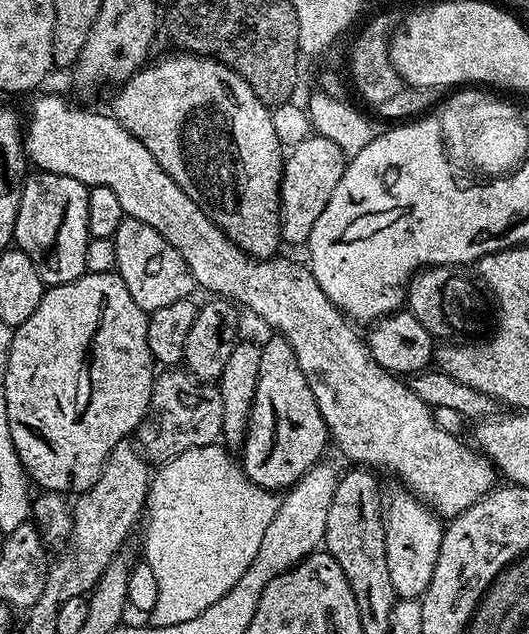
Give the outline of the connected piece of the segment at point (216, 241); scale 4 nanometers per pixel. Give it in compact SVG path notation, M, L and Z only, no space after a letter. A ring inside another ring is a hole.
M38 96L30 104L30 121L24 124L24 143L29 163L35 169L64 174L76 178L87 186L108 186L116 193L123 213L131 220L144 222L152 226L160 238L164 238L184 258L199 289L207 288L210 294L218 298L233 298L239 305L243 304L250 312L255 312L277 335L285 338L308 378L312 398L320 406L320 414L326 423L329 439L355 465L365 466L371 470L394 472L401 487L412 496L417 496L422 503L434 509L442 518L459 516L468 506L476 503L481 496L487 496L495 487L496 469L481 451L469 448L459 437L440 430L436 426L433 411L409 386L405 379L395 373L381 368L366 349L366 341L353 323L348 322L342 311L320 290L320 282L310 273L305 263L297 264L294 260L285 260L282 254L273 258L249 256L233 244L223 232L168 178L168 174L148 154L148 146L140 142L120 123L116 117L102 112L89 112L86 108L70 108L62 96Z

